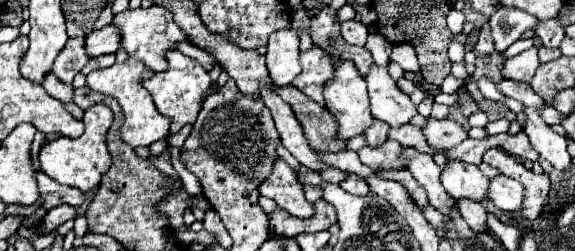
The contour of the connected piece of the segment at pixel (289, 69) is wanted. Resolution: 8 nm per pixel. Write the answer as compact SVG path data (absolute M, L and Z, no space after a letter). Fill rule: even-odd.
M279 30L267 42L267 70L277 86L287 86L301 72L299 66L299 36L295 30Z

